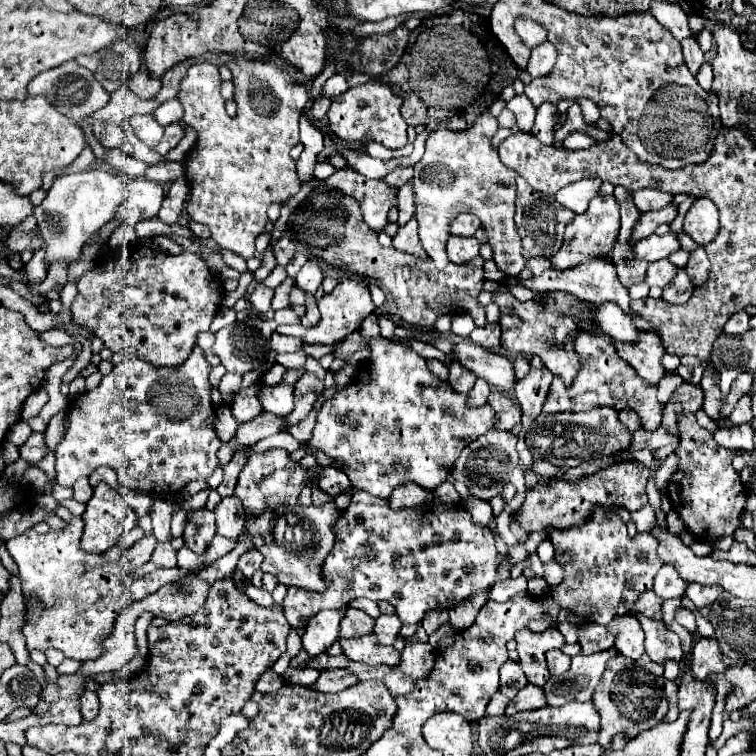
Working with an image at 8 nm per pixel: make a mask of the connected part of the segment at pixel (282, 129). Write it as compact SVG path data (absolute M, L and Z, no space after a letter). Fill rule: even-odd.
M234 58L234 60L230 60L226 66L228 66L228 70L232 72L232 82L234 82L234 100L236 100L236 104L238 104L238 116L236 116L236 118L230 117L226 110L224 110L224 100L222 100L222 96L220 96L220 82L222 82L222 80L220 80L220 74L218 74L218 66L214 66L214 64L194 64L194 66L190 66L188 76L182 80L182 86L180 86L180 92L178 92L178 98L180 98L184 110L183 121L196 130L198 137L196 146L188 152L188 156L186 156L186 160L184 160L186 178L188 178L188 182L190 182L190 196L188 196L188 202L186 202L186 210L188 210L190 218L192 218L194 222L200 222L200 224L204 224L204 226L210 228L212 238L214 238L222 248L228 248L228 250L240 254L244 260L248 260L248 258L252 258L252 256L256 254L256 246L254 246L256 236L264 230L264 226L266 226L266 222L268 222L266 210L268 210L272 204L282 204L282 202L286 202L286 200L288 200L290 196L294 196L294 194L298 192L298 188L300 188L296 164L294 164L294 160L290 158L290 148L292 148L294 144L298 144L298 140L300 140L300 138L298 138L298 120L300 120L302 108L304 108L306 102L310 100L310 94L308 94L306 86L298 80L298 76L296 76L296 72L294 72L292 68L278 66L278 64L264 64L264 62L248 62L246 58Z

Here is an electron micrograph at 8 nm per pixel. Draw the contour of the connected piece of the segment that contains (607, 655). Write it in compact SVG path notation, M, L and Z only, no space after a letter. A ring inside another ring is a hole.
M610 648L598 654L578 654L572 658L572 666L564 676L558 676L558 690L550 690L546 684L546 698L550 706L562 706L566 702L588 702L592 700L592 694L596 686L602 682L602 676L608 668L608 662L612 656L616 656L618 650Z

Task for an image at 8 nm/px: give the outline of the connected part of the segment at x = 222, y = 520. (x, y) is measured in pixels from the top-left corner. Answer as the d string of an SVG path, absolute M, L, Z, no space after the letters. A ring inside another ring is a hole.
M236 496L222 498L214 514L216 514L216 526L220 536L238 538L242 534L242 528L246 526L246 510L242 508L242 502Z

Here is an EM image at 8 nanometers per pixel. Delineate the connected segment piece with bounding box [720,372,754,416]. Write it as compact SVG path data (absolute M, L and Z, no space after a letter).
M742 372L742 374L738 374L736 376L736 380L732 382L732 388L730 388L730 392L728 392L728 396L724 398L724 406L722 406L722 416L730 416L730 412L734 410L734 406L736 406L736 402L740 400L740 396L744 396L744 394L748 394L750 390L752 390L752 384L754 384L754 376L752 374L748 374L748 372Z

